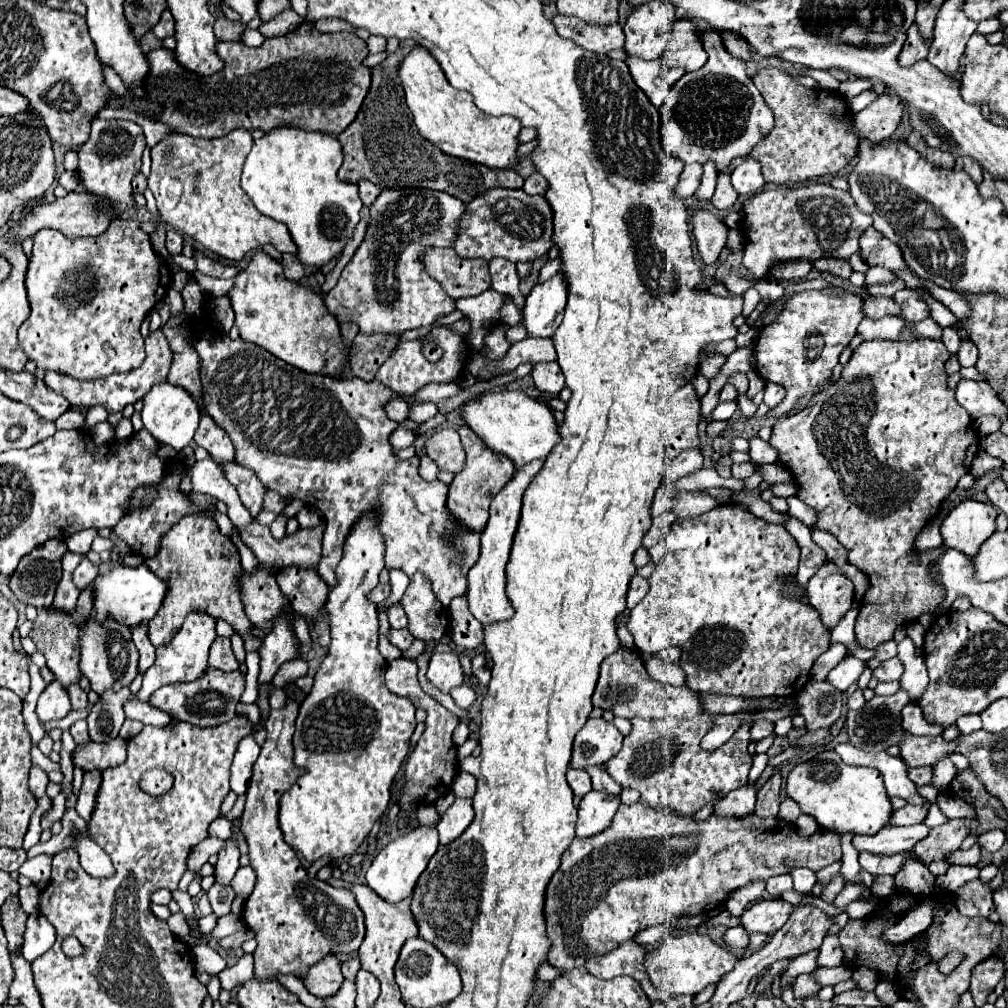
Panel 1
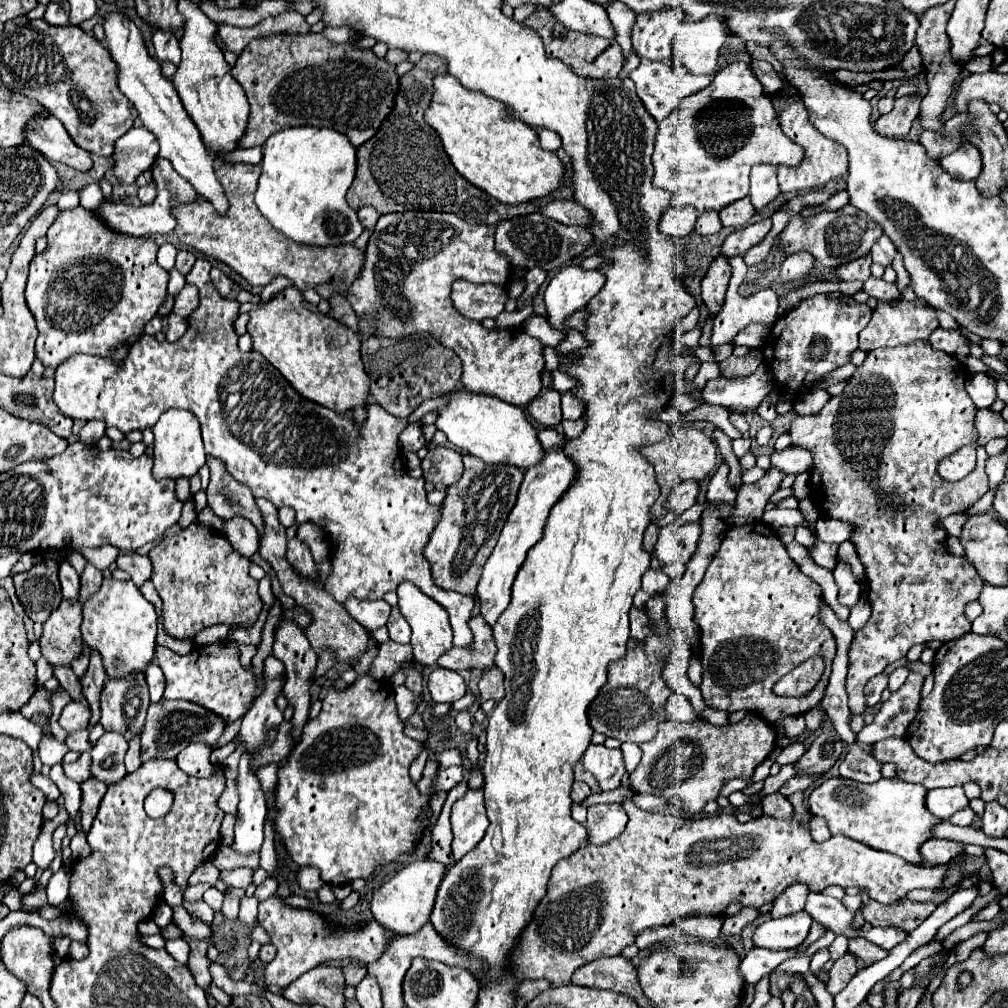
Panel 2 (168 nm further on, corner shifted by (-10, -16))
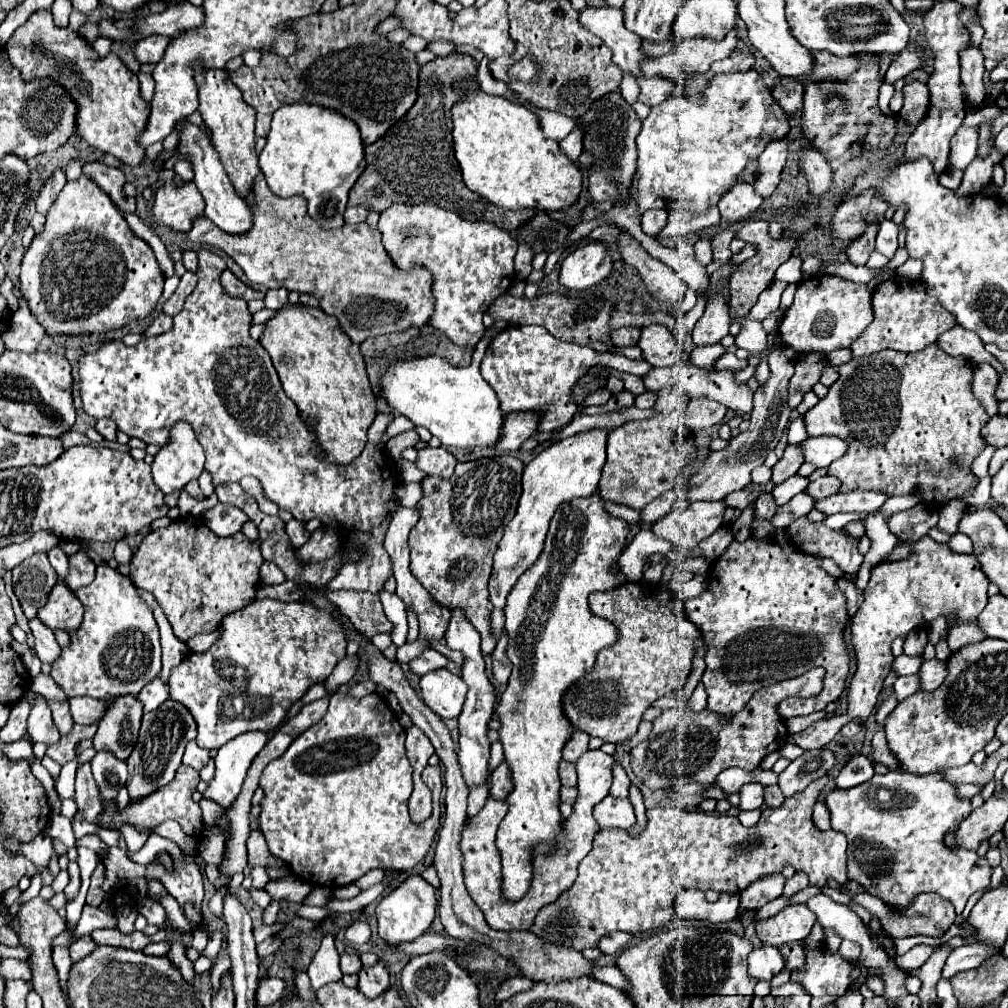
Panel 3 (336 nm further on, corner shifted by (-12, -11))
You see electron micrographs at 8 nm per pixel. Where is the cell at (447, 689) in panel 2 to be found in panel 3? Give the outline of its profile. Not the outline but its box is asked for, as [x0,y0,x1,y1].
[421,669,467,719]

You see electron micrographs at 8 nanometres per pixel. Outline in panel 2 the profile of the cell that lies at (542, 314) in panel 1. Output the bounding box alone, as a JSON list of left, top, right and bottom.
[545,264,605,332]

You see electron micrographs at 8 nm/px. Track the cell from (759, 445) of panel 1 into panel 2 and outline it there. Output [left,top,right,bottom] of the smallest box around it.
[771,446,813,474]

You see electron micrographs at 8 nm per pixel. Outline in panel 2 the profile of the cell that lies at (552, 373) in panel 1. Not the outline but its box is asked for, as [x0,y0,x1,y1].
[525,390,561,428]

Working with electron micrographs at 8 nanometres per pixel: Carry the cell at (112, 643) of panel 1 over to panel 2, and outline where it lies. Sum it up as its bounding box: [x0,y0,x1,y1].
[101,674,149,742]

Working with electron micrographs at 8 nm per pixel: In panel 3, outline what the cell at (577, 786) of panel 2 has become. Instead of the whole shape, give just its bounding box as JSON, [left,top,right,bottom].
[559,761,577,787]

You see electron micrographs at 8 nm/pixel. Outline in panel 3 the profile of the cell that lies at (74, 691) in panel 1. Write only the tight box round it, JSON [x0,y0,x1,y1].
[29,619,61,663]

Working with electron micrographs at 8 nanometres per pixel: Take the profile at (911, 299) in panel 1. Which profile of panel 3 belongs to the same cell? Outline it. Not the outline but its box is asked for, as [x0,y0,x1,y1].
[937,327,1003,371]

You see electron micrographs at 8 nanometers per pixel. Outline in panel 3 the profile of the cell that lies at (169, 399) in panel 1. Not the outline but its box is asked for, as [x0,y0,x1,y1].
[151,421,205,493]

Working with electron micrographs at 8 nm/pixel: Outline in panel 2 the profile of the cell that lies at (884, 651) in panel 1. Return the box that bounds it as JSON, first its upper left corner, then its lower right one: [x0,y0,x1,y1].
[889,668,909,692]

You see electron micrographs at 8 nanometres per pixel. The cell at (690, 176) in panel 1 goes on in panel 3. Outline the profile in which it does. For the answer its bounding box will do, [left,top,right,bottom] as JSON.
[641,209,669,237]

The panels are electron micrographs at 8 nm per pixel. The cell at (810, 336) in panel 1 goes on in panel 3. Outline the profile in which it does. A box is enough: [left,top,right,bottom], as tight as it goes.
[781,275,873,355]

